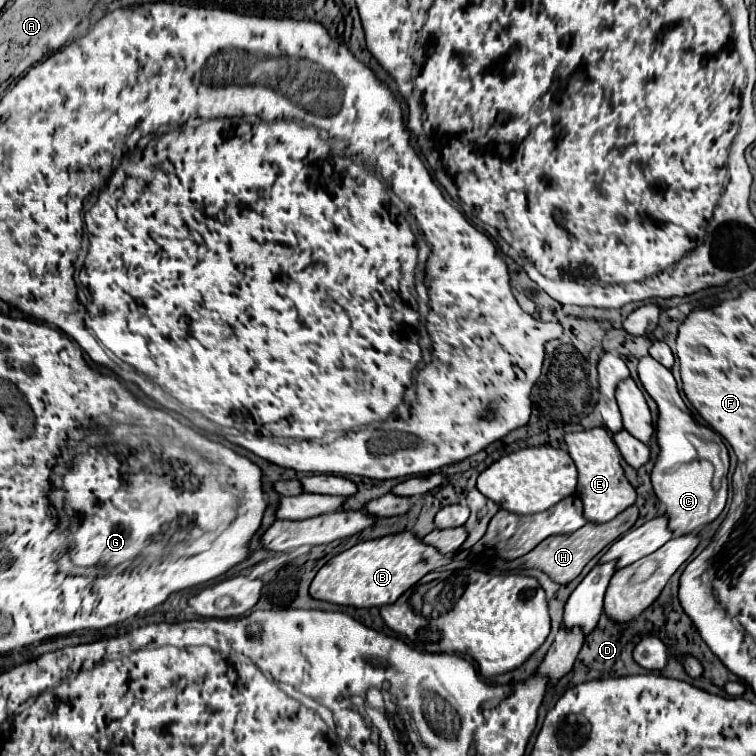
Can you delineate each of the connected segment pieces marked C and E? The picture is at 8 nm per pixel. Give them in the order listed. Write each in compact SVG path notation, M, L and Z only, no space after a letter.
M645 356L639 360L639 380L647 394L657 402L659 406L659 422L657 422L657 440L661 446L661 454L657 458L657 464L651 472L651 482L655 488L657 498L665 506L665 514L669 518L669 530L675 536L685 534L697 534L703 526L717 520L727 504L727 482L723 482L721 490L717 492L713 488L713 466L707 460L701 460L693 448L693 444L687 440L689 434L695 434L701 440L719 440L719 434L711 428L699 424L693 420L689 408L681 400L681 394L677 390L677 382L669 368L659 364L655 358Z
M591 428L591 430L565 434L565 444L579 470L577 494L583 500L585 518L589 522L609 522L617 514L621 514L625 508L635 504L637 492L625 478L625 472L621 466L621 454L605 428Z

